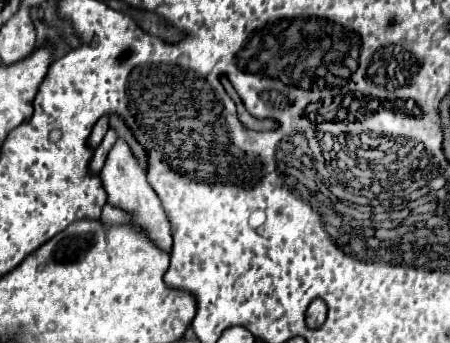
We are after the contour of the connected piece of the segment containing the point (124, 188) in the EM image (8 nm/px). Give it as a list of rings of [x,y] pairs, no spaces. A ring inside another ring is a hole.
[[[118,139],[112,147],[112,151],[108,153],[106,165],[100,171],[104,189],[108,193],[108,203],[110,205],[120,205],[122,209],[128,209],[132,213],[132,221],[140,227],[144,227],[144,231],[148,235],[152,235],[152,239],[156,241],[158,247],[162,247],[164,251],[170,253],[172,249],[172,235],[170,235],[170,223],[168,217],[162,209],[162,203],[156,195],[156,191],[152,189],[152,185],[146,179],[146,169],[138,165],[136,157],[132,155],[132,149],[128,147],[128,143],[124,139]]]

